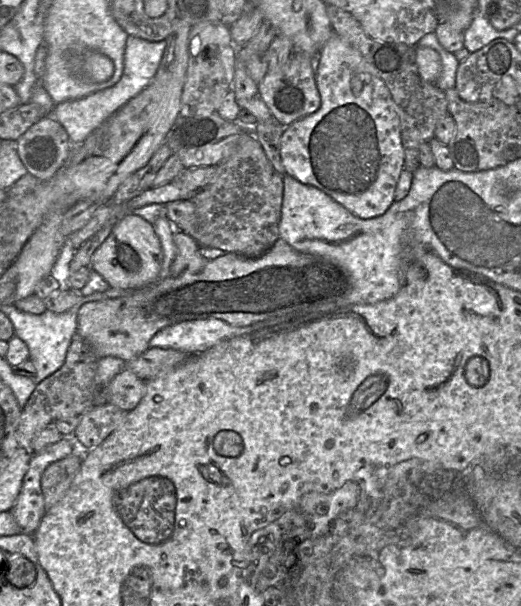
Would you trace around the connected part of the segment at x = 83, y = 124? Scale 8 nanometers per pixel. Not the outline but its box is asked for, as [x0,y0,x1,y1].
[52,36,166,144]

